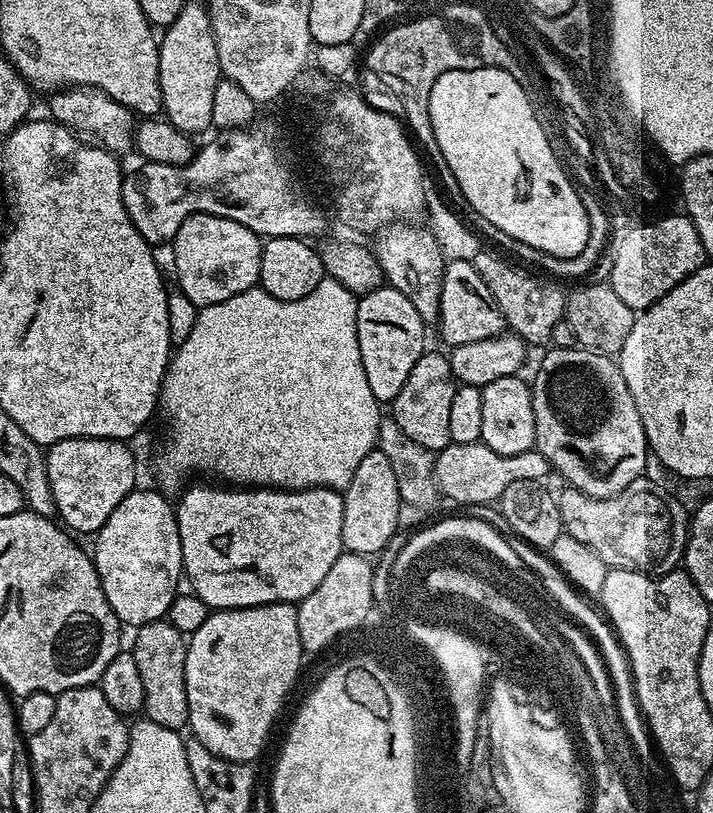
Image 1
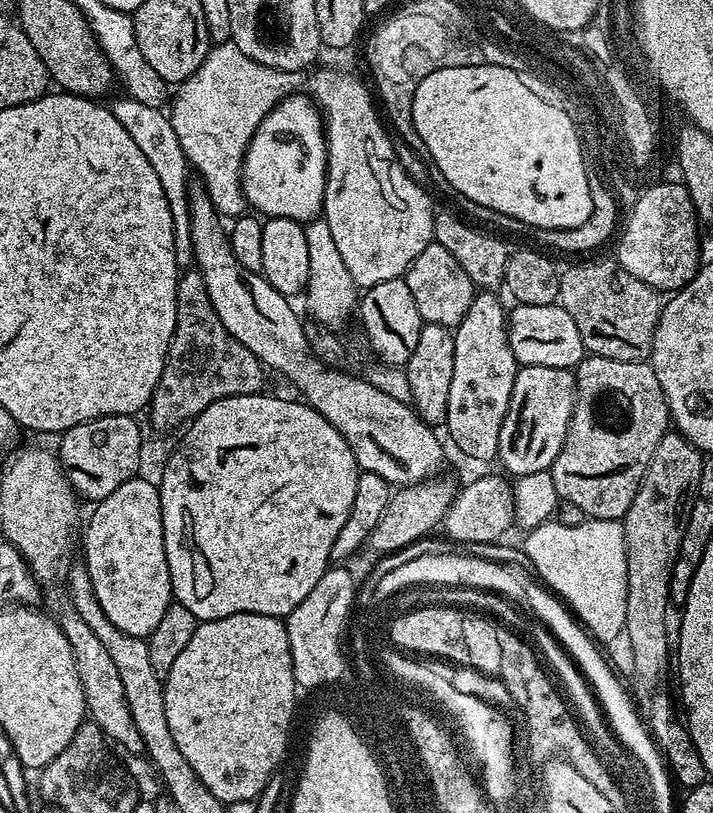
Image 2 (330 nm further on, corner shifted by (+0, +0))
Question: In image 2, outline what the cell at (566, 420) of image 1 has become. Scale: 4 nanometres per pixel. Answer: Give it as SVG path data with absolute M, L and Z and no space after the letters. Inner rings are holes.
M591 354L585 355L584 359L576 365L576 405L574 414L570 418L570 426L566 434L566 442L554 458L550 469L554 486L557 487L559 499L566 503L574 503L579 509L583 510L588 518L594 520L620 520L630 510L630 502L634 502L634 494L646 474L646 466L650 466L650 458L654 458L654 446L663 438L665 432L670 428L670 417L668 415L668 399L662 394L662 386L654 374L651 363L639 360L615 360L614 358L602 358Z

